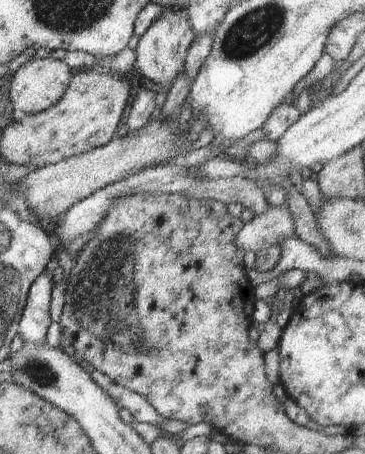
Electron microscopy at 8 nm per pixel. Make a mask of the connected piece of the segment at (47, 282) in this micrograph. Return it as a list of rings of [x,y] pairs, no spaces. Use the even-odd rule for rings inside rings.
[[[41,272],[31,284],[26,299],[24,310],[21,314],[18,333],[25,344],[37,345],[47,342],[45,334],[51,323],[50,303],[52,289],[56,283],[56,277],[51,277],[47,272]]]

